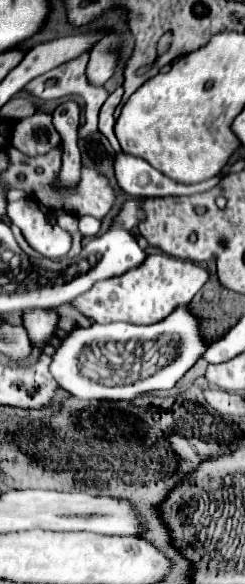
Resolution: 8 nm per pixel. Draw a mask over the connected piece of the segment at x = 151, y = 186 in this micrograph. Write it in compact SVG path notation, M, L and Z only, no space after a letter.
M123 151L115 155L115 177L117 177L119 187L133 197L193 195L193 193L209 191L221 181L221 177L213 177L197 185L183 185L165 177L161 171L151 167L145 159L133 157Z

